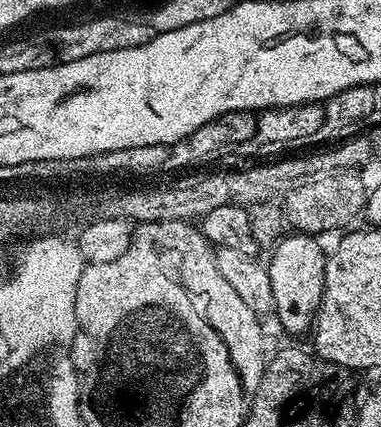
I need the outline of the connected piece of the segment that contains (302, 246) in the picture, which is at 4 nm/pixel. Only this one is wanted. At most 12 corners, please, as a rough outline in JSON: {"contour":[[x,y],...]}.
{"contour":[[289,232],[272,247],[275,318],[308,335],[325,287],[326,247]]}

